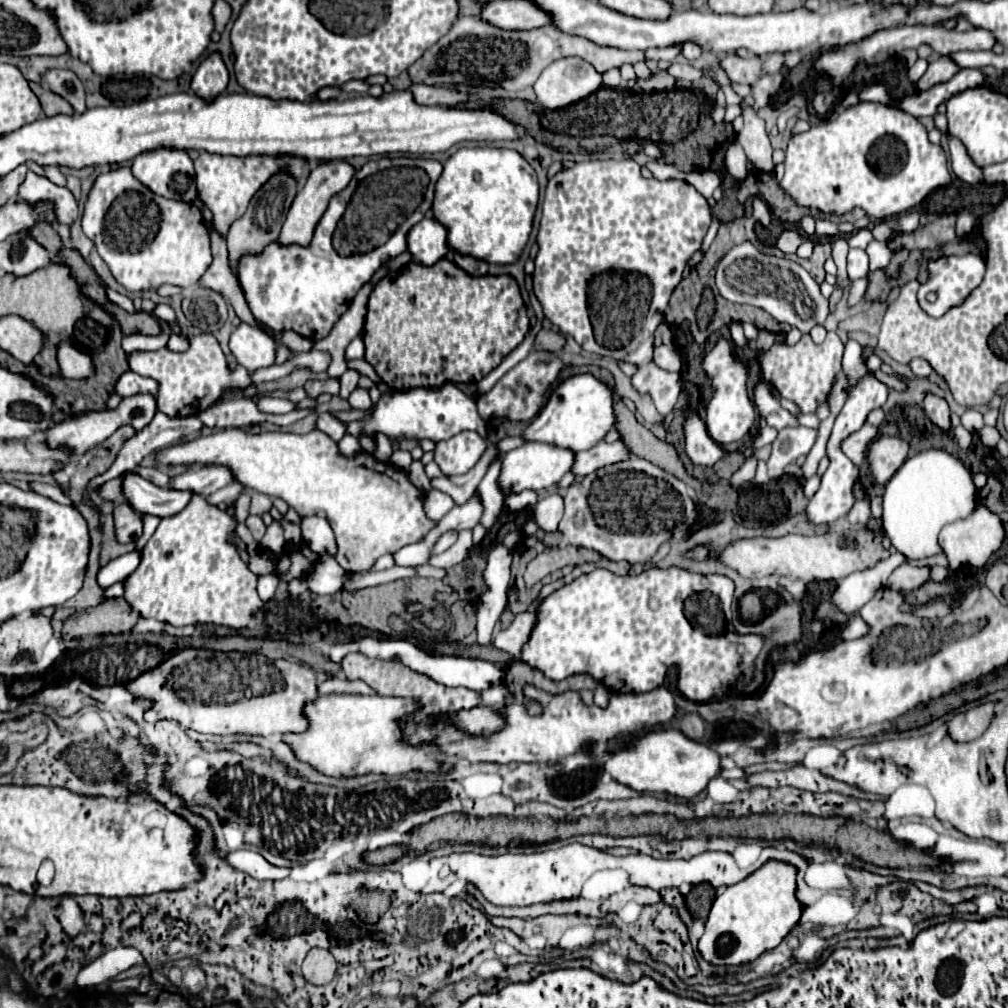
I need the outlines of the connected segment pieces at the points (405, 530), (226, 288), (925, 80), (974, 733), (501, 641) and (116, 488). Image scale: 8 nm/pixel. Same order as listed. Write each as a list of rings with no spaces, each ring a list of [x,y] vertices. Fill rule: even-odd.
[[[229,427],[209,437],[161,449],[157,461],[173,463],[215,463],[227,465],[235,479],[253,491],[281,497],[301,517],[323,515],[337,539],[335,561],[345,573],[369,573],[381,555],[395,553],[405,545],[419,543],[437,525],[425,515],[425,493],[417,489],[403,469],[395,469],[367,453],[345,457],[337,443],[313,429],[307,435],[269,433],[251,435]]]
[[[197,198],[195,205],[199,207],[202,212],[203,218],[211,222],[211,249],[213,249],[213,263],[207,269],[207,273],[201,277],[201,283],[213,291],[219,291],[225,299],[229,299],[229,303],[233,305],[237,317],[243,323],[249,323],[255,327],[255,319],[245,303],[243,293],[239,291],[239,281],[233,275],[233,267],[229,267],[229,251],[225,247],[225,239],[219,235],[219,231],[215,229],[213,214],[205,206],[205,204]]]
[[[939,57],[937,61],[931,61],[931,63],[929,63],[925,75],[917,81],[917,87],[923,91],[923,89],[929,89],[929,87],[933,87],[933,85],[937,85],[937,83],[945,83],[945,81],[949,81],[957,71],[959,71],[959,67],[957,67],[951,59]]]
[[[981,703],[949,721],[949,735],[955,741],[973,741],[981,737],[995,715],[995,703]]]
[[[523,611],[519,615],[515,615],[513,623],[507,629],[501,629],[495,635],[493,645],[497,649],[509,653],[515,663],[521,661],[523,645],[529,641],[529,635],[531,635],[531,631],[535,627],[535,621],[537,621],[537,615],[535,613],[529,613],[529,611]]]
[[[121,477],[111,479],[111,481],[103,483],[103,485],[99,485],[95,491],[97,491],[99,497],[103,497],[105,501],[117,501],[117,499],[121,499]]]

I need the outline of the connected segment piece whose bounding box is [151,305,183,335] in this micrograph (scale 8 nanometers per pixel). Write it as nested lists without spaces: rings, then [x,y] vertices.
[[[157,305],[157,307],[151,311],[151,315],[155,315],[159,321],[165,321],[175,335],[183,335],[183,331],[181,331],[181,327],[179,327],[179,321],[177,321],[177,317],[175,317],[175,313],[173,313],[173,309],[171,309],[169,305]]]

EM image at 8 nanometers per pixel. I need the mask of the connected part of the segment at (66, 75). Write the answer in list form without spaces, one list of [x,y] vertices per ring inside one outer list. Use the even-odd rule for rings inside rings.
[[[67,69],[47,71],[45,77],[43,77],[43,83],[49,85],[51,91],[55,91],[63,99],[67,99],[71,103],[71,107],[75,109],[75,113],[85,113],[87,111],[83,83],[77,79],[77,75],[73,71],[67,71]]]

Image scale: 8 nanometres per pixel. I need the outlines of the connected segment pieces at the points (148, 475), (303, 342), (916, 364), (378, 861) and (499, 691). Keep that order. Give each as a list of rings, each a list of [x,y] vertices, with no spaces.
[[[135,467],[133,471],[137,471],[137,475],[141,475],[143,479],[147,479],[147,481],[159,485],[159,487],[167,487],[167,483],[169,483],[167,473],[157,469],[157,467]]]
[[[283,331],[279,341],[285,343],[289,349],[293,349],[293,351],[301,351],[301,353],[313,349],[313,341],[311,341],[311,339],[305,339],[305,337],[301,337],[301,335],[293,333],[293,331]]]
[[[913,359],[911,361],[911,369],[913,369],[915,375],[921,375],[921,377],[929,377],[933,373],[931,365],[925,359]]]
[[[401,845],[399,847],[385,847],[379,851],[367,853],[365,857],[367,857],[367,863],[371,863],[371,865],[383,865],[383,863],[389,863],[389,861],[395,861],[401,857]]]
[[[495,685],[491,689],[485,689],[481,693],[481,699],[485,705],[501,705],[505,703],[505,699],[509,699],[509,691],[505,685]]]

